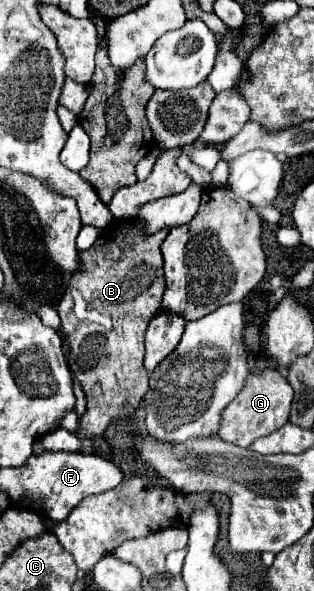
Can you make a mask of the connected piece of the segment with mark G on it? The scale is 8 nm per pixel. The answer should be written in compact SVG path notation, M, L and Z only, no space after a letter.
M264 369L260 373L250 373L244 389L236 395L236 399L222 411L218 437L222 441L234 443L238 447L250 447L256 439L270 435L288 423L292 403L292 387L286 377L276 369Z

